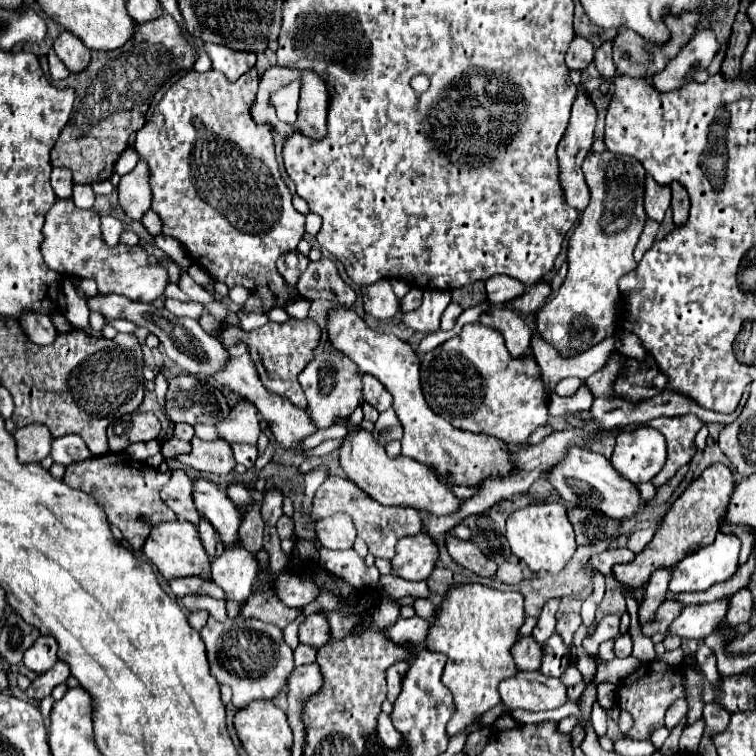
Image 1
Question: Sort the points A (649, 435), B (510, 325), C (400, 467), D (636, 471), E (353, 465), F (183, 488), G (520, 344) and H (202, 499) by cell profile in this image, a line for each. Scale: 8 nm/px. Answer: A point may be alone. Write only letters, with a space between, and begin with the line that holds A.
A D
B G
C E
F
H

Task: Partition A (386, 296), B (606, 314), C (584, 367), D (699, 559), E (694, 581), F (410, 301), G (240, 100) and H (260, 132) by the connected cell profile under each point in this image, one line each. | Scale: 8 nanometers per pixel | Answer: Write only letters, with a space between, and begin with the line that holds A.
A
B
C
D E
F
G H

